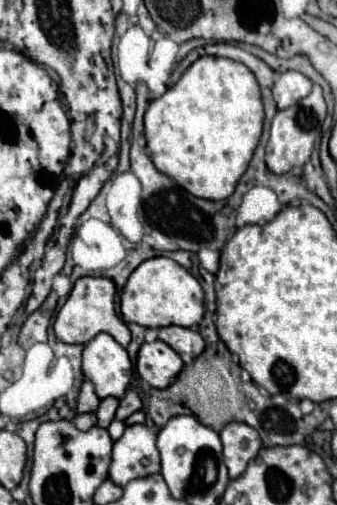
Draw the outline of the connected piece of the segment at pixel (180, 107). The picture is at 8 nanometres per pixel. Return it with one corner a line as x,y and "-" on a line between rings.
203,56
195,60
161,98
153,100
145,112
145,138
155,168
177,180
181,188
197,198
225,200
233,194
239,178
247,170
253,150
263,130
263,104
255,74
241,62
221,56

